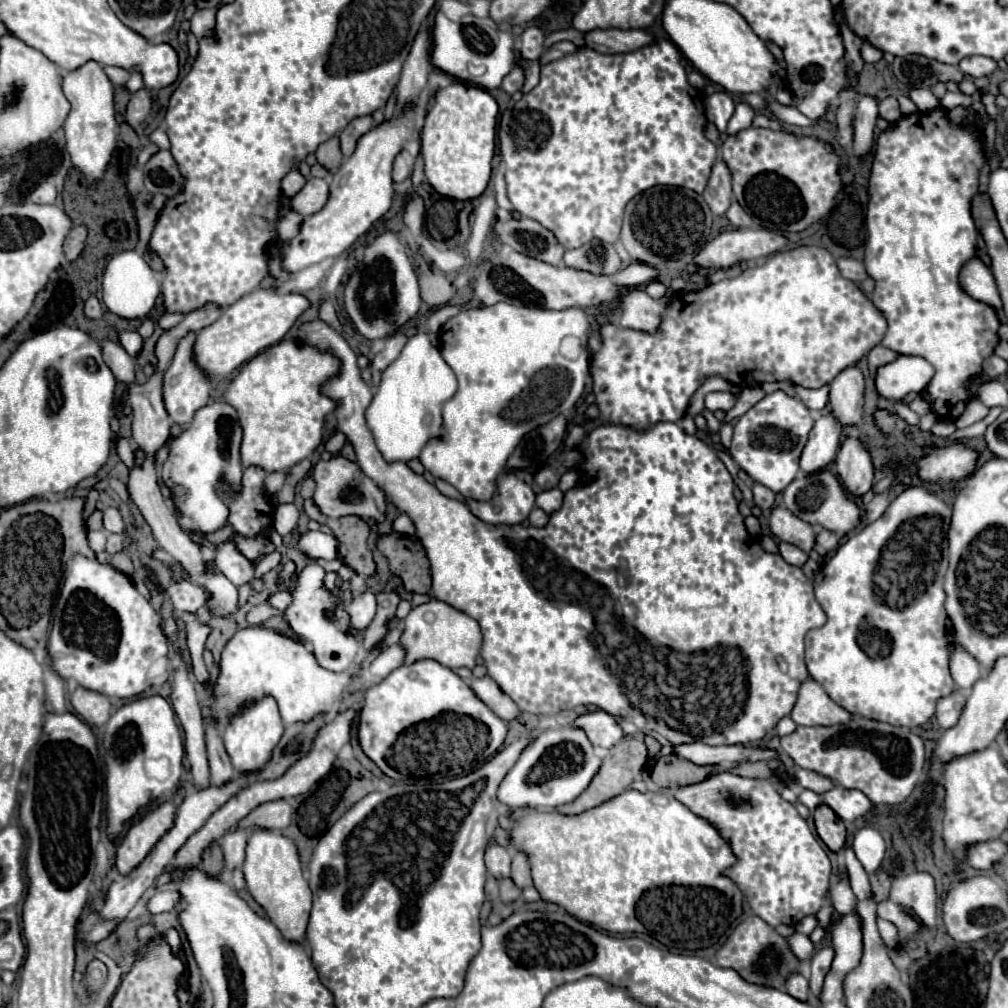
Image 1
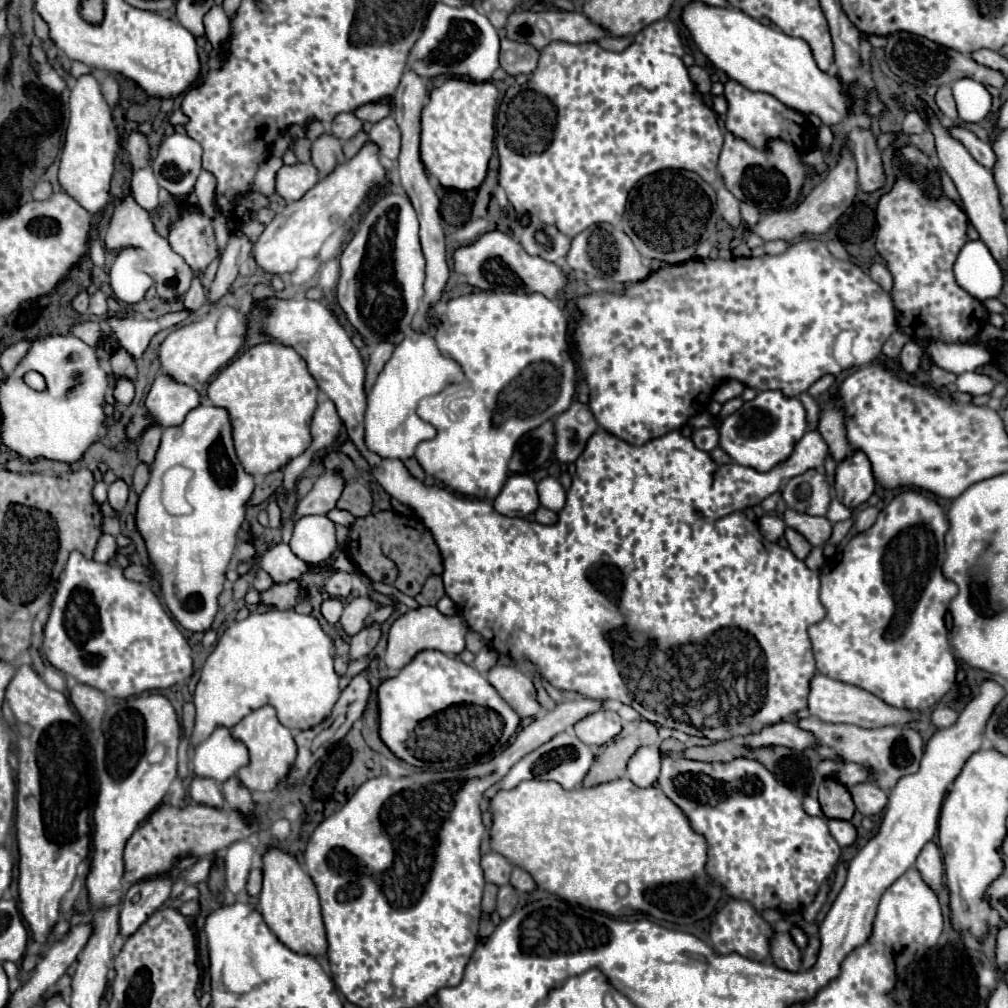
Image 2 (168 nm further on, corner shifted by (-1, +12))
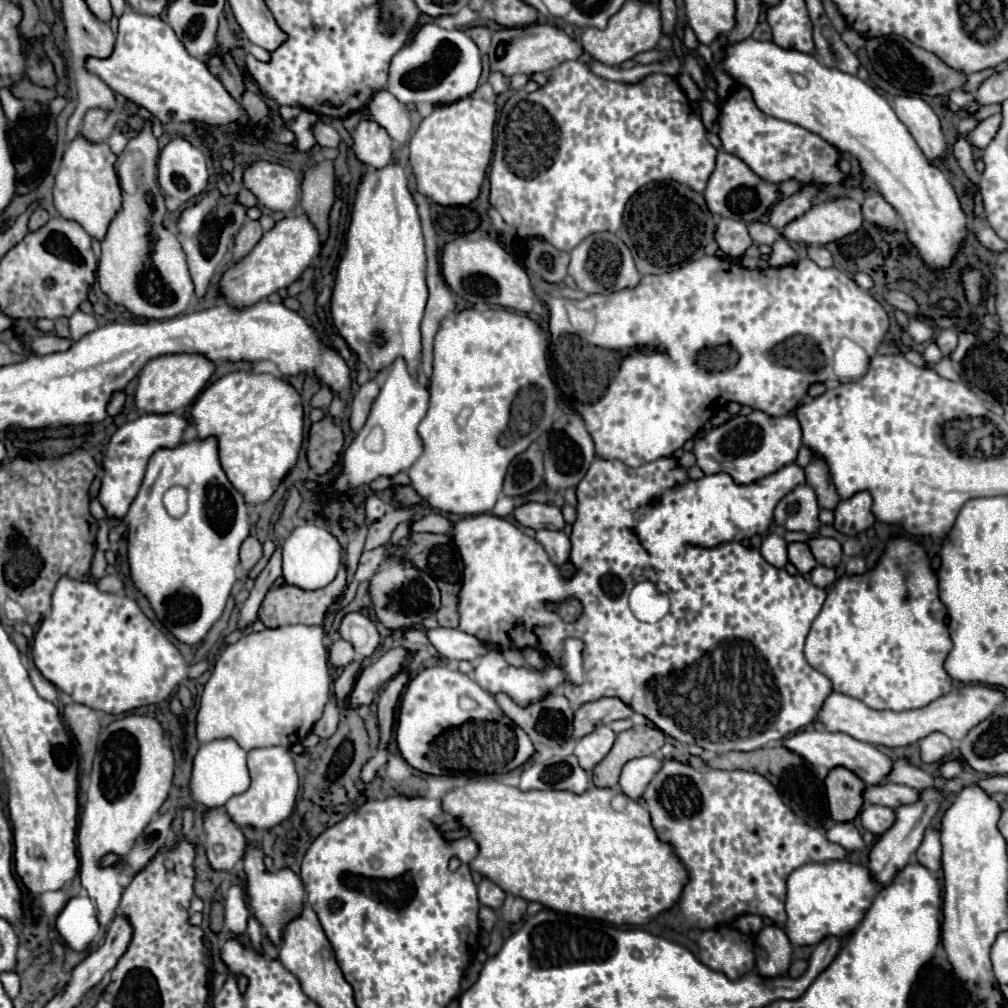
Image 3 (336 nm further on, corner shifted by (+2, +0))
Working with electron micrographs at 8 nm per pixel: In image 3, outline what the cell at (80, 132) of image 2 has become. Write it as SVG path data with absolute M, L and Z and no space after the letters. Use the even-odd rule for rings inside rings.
M76 137L60 163L60 171L56 175L54 183L54 207L60 217L68 217L70 221L76 221L84 227L84 231L102 241L106 237L108 225L112 223L112 217L120 211L122 205L122 189L114 171L116 155L110 151L106 143L90 143L84 137Z

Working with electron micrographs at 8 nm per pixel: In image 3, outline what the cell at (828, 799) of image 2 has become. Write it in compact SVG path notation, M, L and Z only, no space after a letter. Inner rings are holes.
M834 767L826 777L826 793L828 793L828 805L830 815L834 821L852 821L860 807L864 805L864 781L856 777L856 773Z

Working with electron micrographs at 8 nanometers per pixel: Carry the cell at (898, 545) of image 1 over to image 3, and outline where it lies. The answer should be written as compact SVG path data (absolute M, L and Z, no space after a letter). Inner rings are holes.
M900 537L900 539L888 541L888 547L886 547L884 555L880 557L880 561L876 563L876 567L872 571L868 571L868 573L860 575L860 577L844 575L840 581L836 581L836 585L832 589L828 589L828 599L826 599L820 615L814 619L810 635L806 639L804 655L806 655L806 661L810 663L812 669L820 671L822 675L826 675L834 683L834 691L856 697L856 699L864 701L868 707L872 707L876 711L886 711L886 709L888 711L906 711L906 709L924 707L928 703L932 703L936 697L942 697L942 695L950 693L952 681L950 681L948 673L942 667L950 649L952 649L952 641L948 637L948 627L946 627L946 607L942 605L942 601L938 597L938 581L936 581L936 573L930 567L930 559L926 557L926 551L916 541Z

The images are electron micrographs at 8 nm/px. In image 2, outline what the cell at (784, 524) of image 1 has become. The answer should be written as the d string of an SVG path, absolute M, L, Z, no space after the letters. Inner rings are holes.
M785 509L783 521L787 527L799 531L813 547L825 545L831 535L831 521L827 517L811 517L807 513L795 513L793 509Z

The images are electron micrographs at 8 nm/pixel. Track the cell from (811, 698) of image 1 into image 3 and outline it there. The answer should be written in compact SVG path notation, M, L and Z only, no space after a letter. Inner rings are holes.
M964 685L958 689L952 689L948 695L938 697L926 707L920 709L908 709L908 711L874 711L868 705L864 705L860 699L842 695L842 693L832 693L822 711L820 711L820 721L826 725L828 731L840 731L848 733L850 737L870 743L870 745L884 745L884 747L906 747L912 745L930 733L944 733L950 739L958 741L962 739L972 727L976 727L984 717L990 717L1000 705L1006 703L1004 691L996 687L986 687L986 685Z

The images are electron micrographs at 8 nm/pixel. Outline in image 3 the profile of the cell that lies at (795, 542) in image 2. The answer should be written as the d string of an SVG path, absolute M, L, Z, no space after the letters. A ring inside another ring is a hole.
M790 543L788 545L788 559L792 565L796 565L796 569L802 575L810 573L818 565L818 561L814 559L814 555L806 543Z

